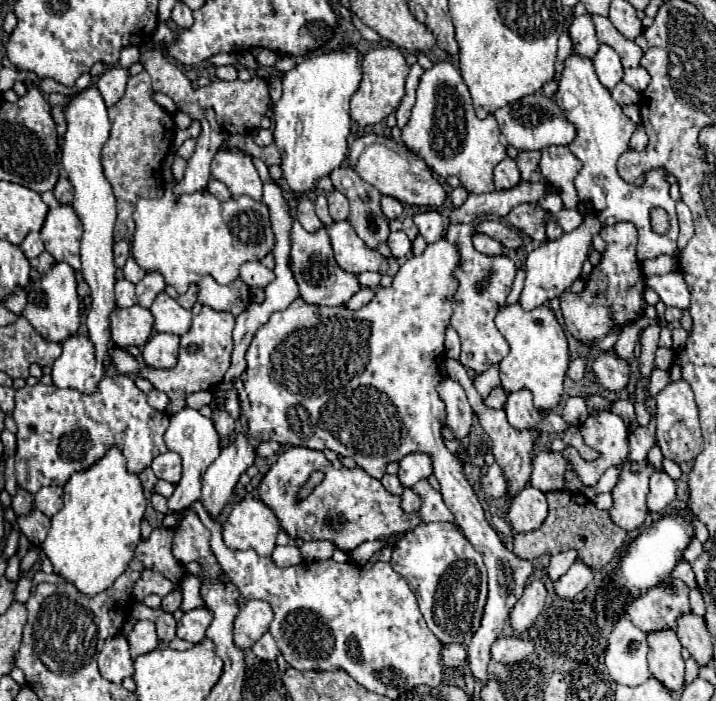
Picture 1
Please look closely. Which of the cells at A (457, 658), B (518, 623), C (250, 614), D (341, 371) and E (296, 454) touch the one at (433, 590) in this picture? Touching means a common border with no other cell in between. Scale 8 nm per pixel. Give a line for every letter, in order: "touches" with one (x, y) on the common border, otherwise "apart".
A: touches (455, 643)
B: apart
C: apart
D: touches (486, 576)
E: touches (413, 528)

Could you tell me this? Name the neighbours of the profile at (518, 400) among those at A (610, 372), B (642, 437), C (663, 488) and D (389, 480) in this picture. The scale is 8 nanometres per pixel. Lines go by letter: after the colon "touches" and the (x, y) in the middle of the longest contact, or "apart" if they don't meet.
A: apart
B: apart
C: apart
D: apart

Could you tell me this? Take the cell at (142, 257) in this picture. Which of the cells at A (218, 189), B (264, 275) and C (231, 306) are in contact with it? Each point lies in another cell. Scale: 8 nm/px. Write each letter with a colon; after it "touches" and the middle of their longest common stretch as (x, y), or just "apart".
A: touches (217, 197)
B: touches (244, 263)
C: touches (217, 281)

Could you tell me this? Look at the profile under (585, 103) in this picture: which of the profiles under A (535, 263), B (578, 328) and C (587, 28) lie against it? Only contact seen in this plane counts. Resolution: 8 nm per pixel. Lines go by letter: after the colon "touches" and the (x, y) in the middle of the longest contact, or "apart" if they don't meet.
A: touches (598, 219)
B: touches (636, 234)
C: touches (582, 55)

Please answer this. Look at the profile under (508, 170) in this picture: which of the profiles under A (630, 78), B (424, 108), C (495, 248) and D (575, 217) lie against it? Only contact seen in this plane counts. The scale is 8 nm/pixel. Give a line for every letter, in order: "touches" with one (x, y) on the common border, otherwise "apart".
A: apart
B: touches (493, 173)
C: apart
D: apart

